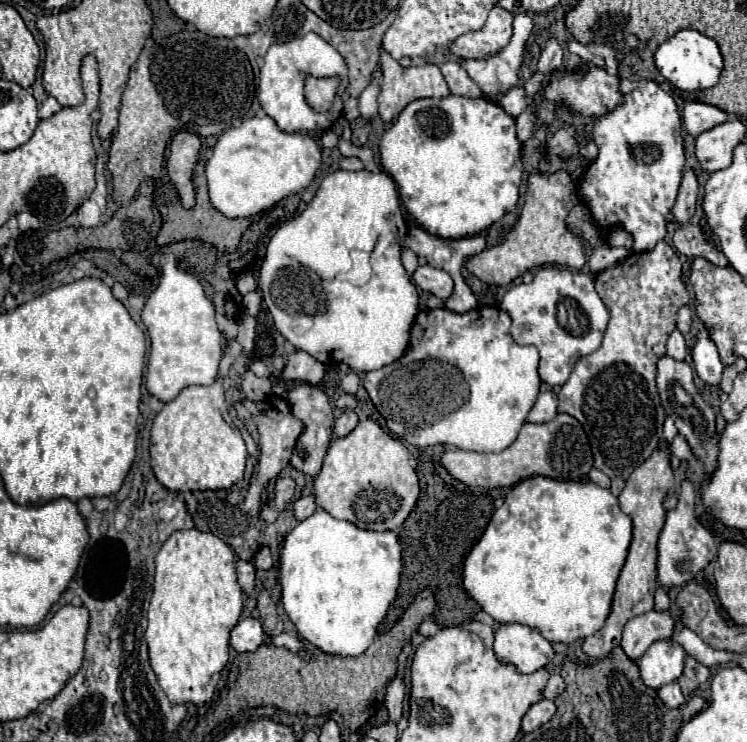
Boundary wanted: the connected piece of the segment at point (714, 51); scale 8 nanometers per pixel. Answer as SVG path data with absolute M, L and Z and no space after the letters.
M681 30L667 42L663 42L655 52L655 64L659 72L679 90L705 90L717 84L721 68L723 68L723 56L719 52L719 46L713 38L699 34L697 30Z

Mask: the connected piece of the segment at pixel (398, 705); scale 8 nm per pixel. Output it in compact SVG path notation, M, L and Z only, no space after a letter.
M393 678L385 694L385 708L389 712L389 720L399 722L403 714L403 700L405 700L405 682L401 678Z

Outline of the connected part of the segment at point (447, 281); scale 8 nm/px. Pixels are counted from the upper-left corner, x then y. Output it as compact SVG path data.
M419 266L411 278L415 286L441 300L447 300L453 294L453 278L443 270L431 266Z

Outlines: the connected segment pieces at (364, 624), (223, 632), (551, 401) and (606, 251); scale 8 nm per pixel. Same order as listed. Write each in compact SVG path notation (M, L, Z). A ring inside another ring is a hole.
M317 510L315 514L311 514L309 518L305 518L303 522L299 522L287 536L285 536L285 546L283 546L283 552L281 552L281 576L279 576L279 584L283 588L281 592L281 602L283 602L283 608L285 612L289 614L291 622L297 626L297 632L303 640L307 640L309 644L313 644L315 648L327 652L327 654L337 654L337 656L359 656L363 654L375 634L377 634L377 626L381 624L381 620L385 618L391 602L395 600L397 596L397 588L399 588L399 578L401 578L401 568L403 568L403 562L401 562L401 544L399 544L399 538L395 532L369 532L369 530L361 530L357 528L355 524L349 524L347 520L337 520L333 516L329 516L329 512L325 510Z
M191 528L171 534L171 538L161 546L155 556L155 582L147 614L149 624L145 630L149 664L171 704L203 706L211 702L221 672L229 662L229 632L237 624L241 610L243 592L235 574L233 550L211 532L199 532Z
M547 390L547 392L541 392L535 406L531 408L527 420L529 422L549 422L557 416L557 394Z
M601 244L589 256L589 272L597 274L597 272L603 272L605 268L615 268L629 254L631 254L631 250L627 250L627 248L615 248L615 246L609 246L609 244Z

